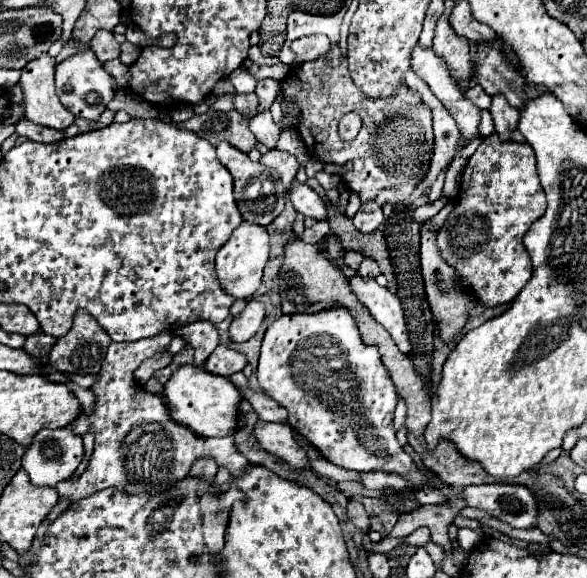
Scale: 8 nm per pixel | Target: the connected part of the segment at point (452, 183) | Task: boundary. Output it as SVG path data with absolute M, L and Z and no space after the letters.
M466 145L466 149L460 151L460 155L456 157L456 161L452 161L452 165L448 167L448 173L446 173L446 181L444 181L444 189L442 189L442 197L446 197L448 201L454 201L456 197L456 191L458 191L458 185L460 185L460 173L462 173L462 167L466 165L466 159L476 151L476 147L472 145Z

